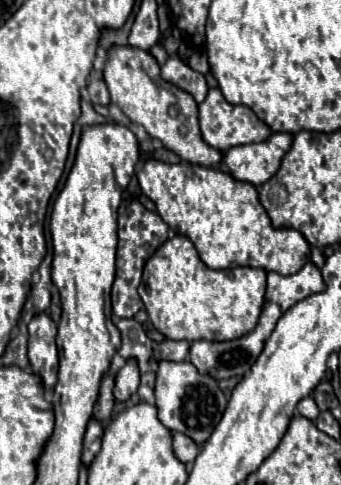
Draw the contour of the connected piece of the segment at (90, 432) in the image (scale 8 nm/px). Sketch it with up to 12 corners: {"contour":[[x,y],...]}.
{"contour":[[91,419],[85,431],[83,465],[101,449],[103,427]]}

